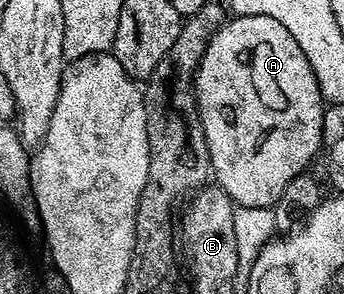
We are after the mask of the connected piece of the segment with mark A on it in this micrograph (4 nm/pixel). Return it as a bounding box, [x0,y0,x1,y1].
[195,16,325,208]

